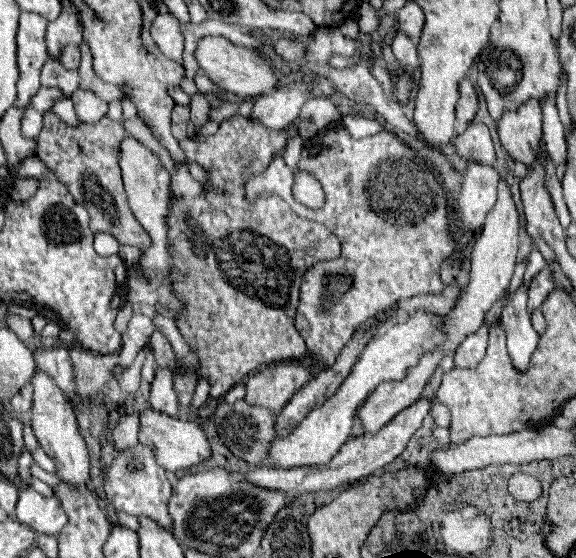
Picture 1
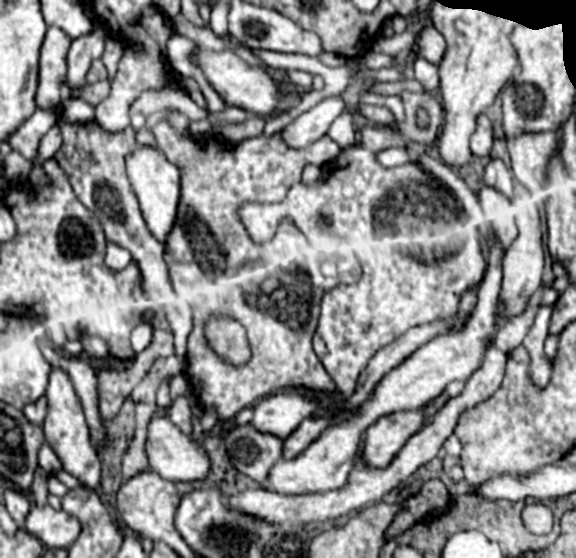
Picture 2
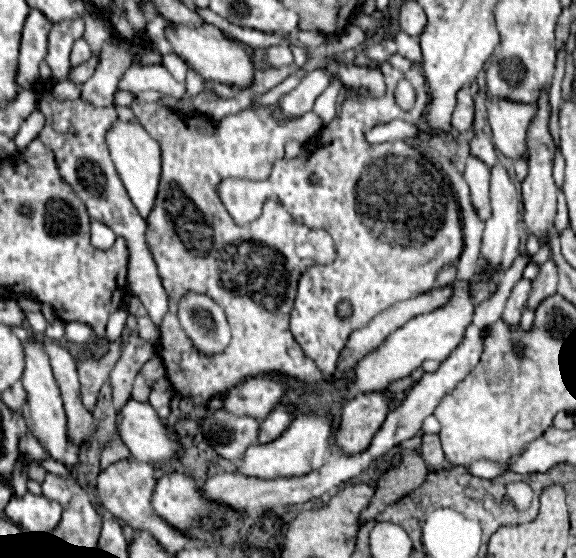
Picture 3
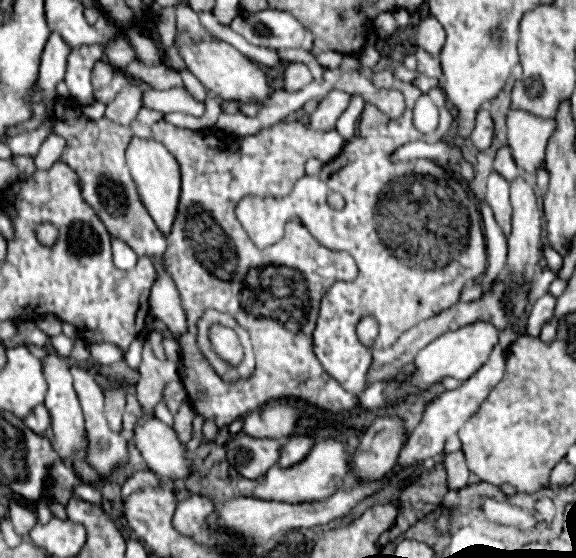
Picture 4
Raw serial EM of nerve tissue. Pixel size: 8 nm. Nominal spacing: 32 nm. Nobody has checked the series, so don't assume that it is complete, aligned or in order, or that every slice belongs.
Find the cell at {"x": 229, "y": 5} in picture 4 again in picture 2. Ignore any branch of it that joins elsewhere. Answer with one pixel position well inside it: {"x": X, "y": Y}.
{"x": 219, "y": 15}

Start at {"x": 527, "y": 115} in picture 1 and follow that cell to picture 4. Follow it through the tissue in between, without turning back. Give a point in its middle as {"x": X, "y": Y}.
{"x": 528, "y": 136}

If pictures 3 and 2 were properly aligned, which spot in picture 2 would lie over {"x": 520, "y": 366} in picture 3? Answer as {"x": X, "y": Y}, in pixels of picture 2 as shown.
{"x": 543, "y": 388}

